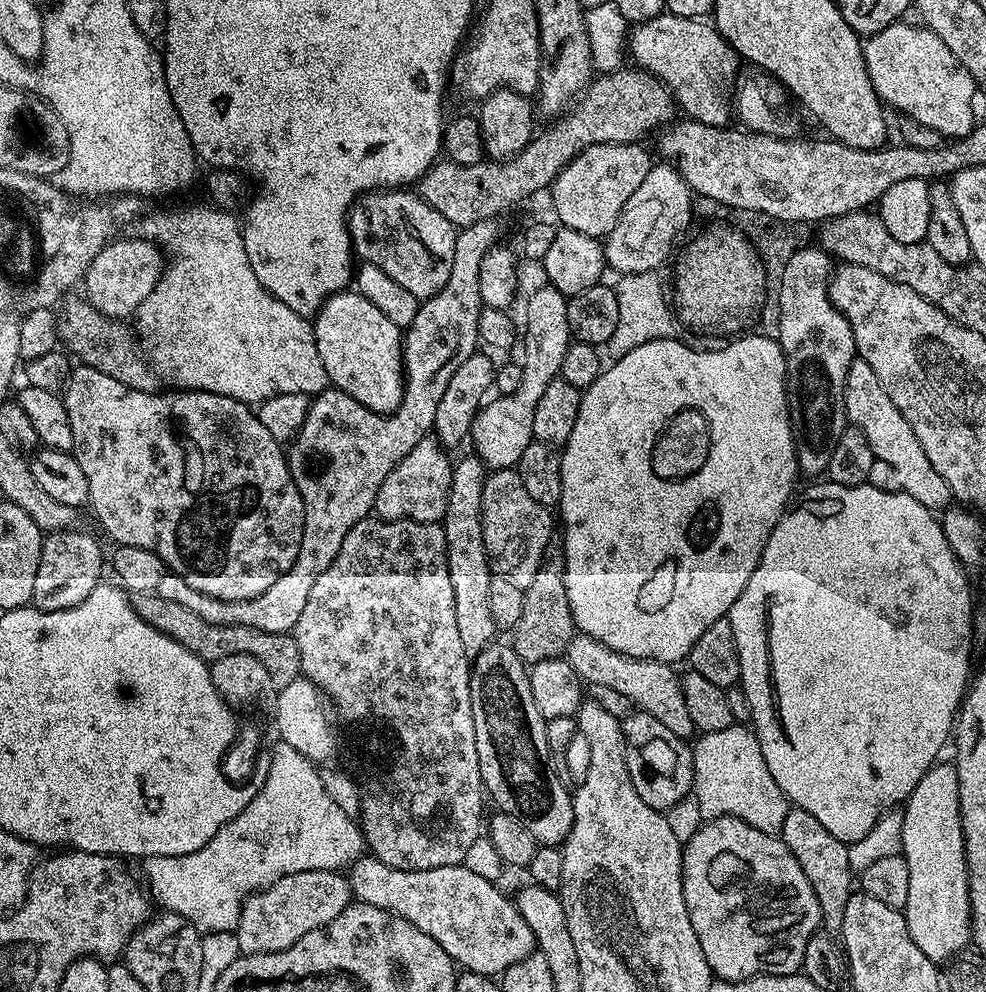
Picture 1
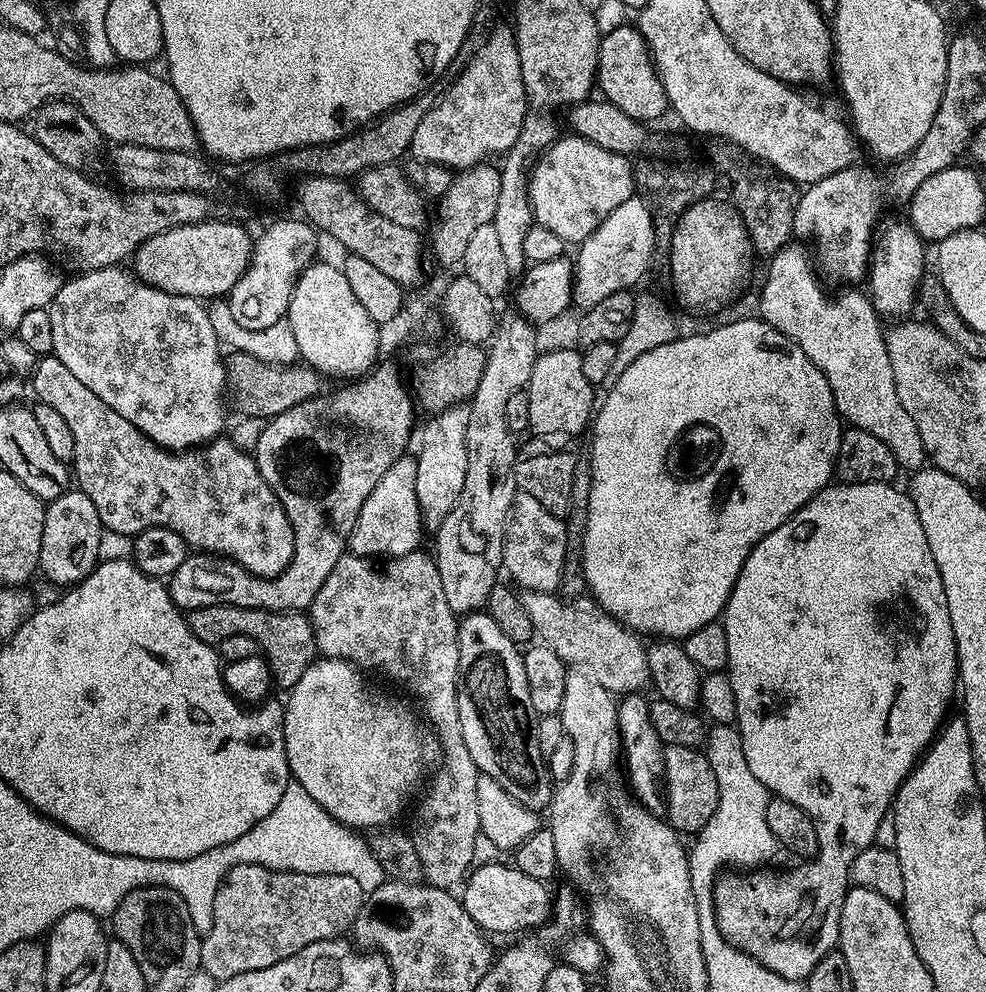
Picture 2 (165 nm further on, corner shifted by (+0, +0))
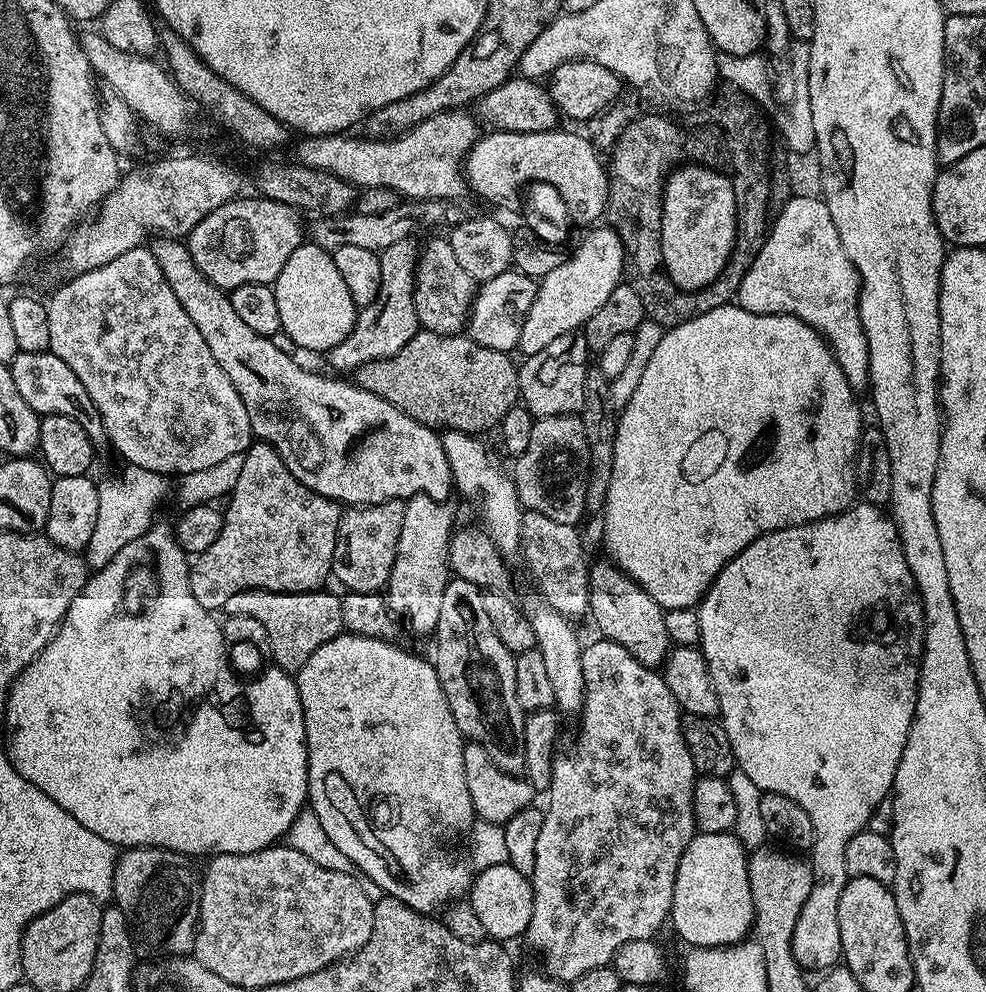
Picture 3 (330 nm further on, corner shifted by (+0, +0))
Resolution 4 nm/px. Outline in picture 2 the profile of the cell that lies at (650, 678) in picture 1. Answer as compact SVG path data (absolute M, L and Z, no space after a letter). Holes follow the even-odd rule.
M527 590L521 591L519 597L526 614L530 614L530 622L534 622L534 633L538 637L539 643L550 646L550 650L554 650L554 654L558 654L558 658L562 658L565 665L575 666L577 669L587 672L589 676L593 676L598 682L598 686L602 686L606 691L613 694L640 694L645 691L644 687L646 689L649 687L650 666L648 665L648 651L643 643L640 645L641 637L625 628L623 624L619 624L606 610L602 610L595 600L591 598L561 598L551 592L530 592Z

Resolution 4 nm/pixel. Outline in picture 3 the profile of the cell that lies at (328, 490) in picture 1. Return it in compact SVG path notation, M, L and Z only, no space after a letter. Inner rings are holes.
M254 442L243 455L242 474L227 497L228 508L223 509L222 534L218 534L217 540L201 556L191 561L188 570L190 591L194 598L198 598L198 606L209 610L223 609L224 603L242 590L261 588L271 592L318 592L332 576L341 505L302 486L302 482L286 470L282 458L270 445Z

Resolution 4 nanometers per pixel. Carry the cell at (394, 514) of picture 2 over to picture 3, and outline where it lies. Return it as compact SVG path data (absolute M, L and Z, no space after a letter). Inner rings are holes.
M387 500L381 504L365 504L352 506L341 511L336 541L334 542L334 558L332 559L332 576L334 580L348 592L379 593L390 578L390 570L394 566L394 554L398 550L398 534L402 534L403 500Z

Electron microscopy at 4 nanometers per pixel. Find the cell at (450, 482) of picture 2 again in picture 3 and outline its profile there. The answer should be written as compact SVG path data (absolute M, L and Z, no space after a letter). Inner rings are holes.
M426 494L411 496L404 501L402 514L402 534L398 534L398 550L394 554L394 566L390 570L390 578L386 585L386 607L393 617L401 616L404 624L412 632L424 636L435 633L438 626L438 613L442 610L442 594L450 579L448 566L448 547L452 541L454 523L452 524L451 503L434 498L426 498Z

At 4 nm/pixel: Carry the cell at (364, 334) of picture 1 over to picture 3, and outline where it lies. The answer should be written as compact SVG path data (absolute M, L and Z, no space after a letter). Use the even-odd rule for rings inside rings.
M302 243L290 254L272 293L278 302L280 331L294 340L297 349L327 354L354 330L358 311L354 298L350 298L350 290L346 290L346 281L338 274L338 266L334 266L332 253L317 244Z

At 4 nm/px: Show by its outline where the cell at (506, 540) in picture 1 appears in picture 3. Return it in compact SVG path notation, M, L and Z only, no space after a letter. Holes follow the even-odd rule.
M525 511L522 518L522 538L519 555L540 587L543 603L549 604L558 614L569 618L587 617L588 611L588 570L590 560L584 557L584 544L580 541L577 525L553 522L543 514Z

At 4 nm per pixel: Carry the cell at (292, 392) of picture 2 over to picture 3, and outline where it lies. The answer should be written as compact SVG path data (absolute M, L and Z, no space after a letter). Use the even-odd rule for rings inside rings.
M417 330L414 338L410 338L410 342L406 342L398 354L385 360L366 362L366 366L357 368L354 382L362 390L370 390L370 394L386 398L386 402L398 406L398 410L433 430L485 434L491 428L493 431L501 418L517 407L520 400L520 373L517 361L512 361L512 358L509 353L484 348L466 334L443 336L437 332Z

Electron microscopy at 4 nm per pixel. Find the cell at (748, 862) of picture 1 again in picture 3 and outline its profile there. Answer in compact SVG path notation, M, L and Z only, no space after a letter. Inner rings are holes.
M867 502L853 503L852 507L847 508L845 512L840 512L836 516L828 516L824 520L815 520L809 524L799 524L793 528L779 528L773 532L767 532L765 536L759 536L754 542L750 542L750 546L746 546L746 550L742 550L725 568L714 578L714 582L708 587L708 592L704 599L698 605L698 626L700 627L699 650L704 656L704 661L708 667L708 673L712 679L714 690L718 694L718 706L720 714L718 720L723 724L726 737L729 738L729 744L733 747L733 758L738 768L745 772L746 776L754 782L760 791L773 792L774 794L786 794L786 798L790 798L794 802L798 802L798 806L802 806L802 810L806 810L806 814L810 814L810 826L814 833L814 839L810 849L810 861L815 872L815 884L810 890L810 896L806 898L805 905L802 906L801 913L798 914L797 925L794 926L792 948L794 958L799 962L800 967L804 970L809 968L820 968L819 970L827 970L841 959L840 951L840 931L838 930L838 898L842 894L845 884L848 883L850 877L846 866L844 865L844 855L846 854L846 842L854 836L856 832L865 831L868 819L871 818L872 812L883 799L890 796L892 783L896 777L896 767L902 758L902 750L906 746L906 738L910 734L910 726L912 719L916 717L916 695L918 694L918 682L920 681L920 659L924 652L916 652L916 636L924 634L924 611L920 605L920 595L916 589L914 578L910 574L910 566L906 566L906 554L902 554L902 542L898 538L898 530L893 522L891 515L883 507L869 504ZM832 592L840 592L840 600L836 600L836 604L832 604Z

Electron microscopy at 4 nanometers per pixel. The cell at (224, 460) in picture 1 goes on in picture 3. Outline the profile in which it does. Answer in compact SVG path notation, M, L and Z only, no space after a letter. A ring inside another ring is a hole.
M51 350L47 352L17 352L10 365L14 386L18 386L18 394L22 394L26 406L34 410L40 416L53 416L62 414L66 418L74 418L82 430L92 439L93 445L102 446L108 444L108 436L104 433L104 423L102 422L98 410L92 402L90 396L86 394L86 388L82 382L78 382L78 374L62 362Z

